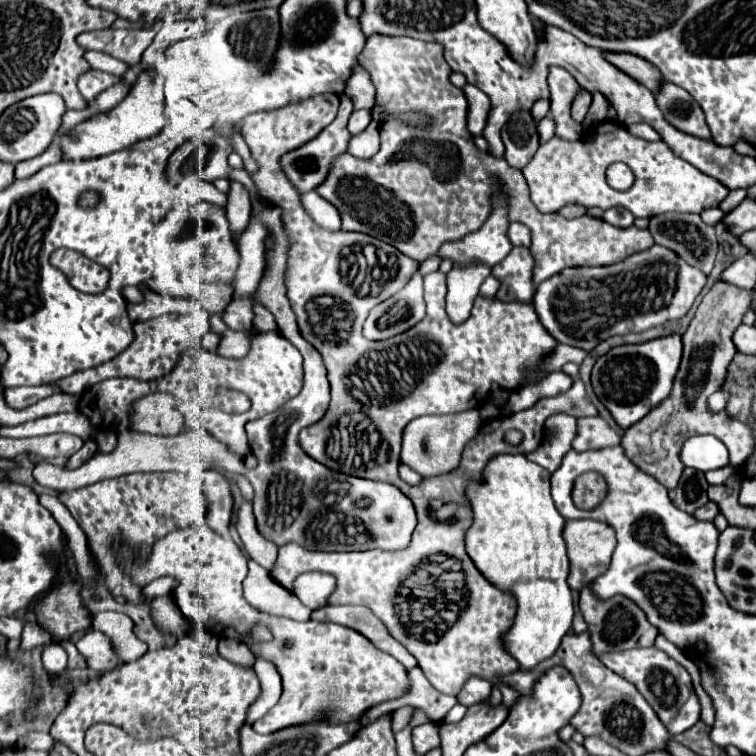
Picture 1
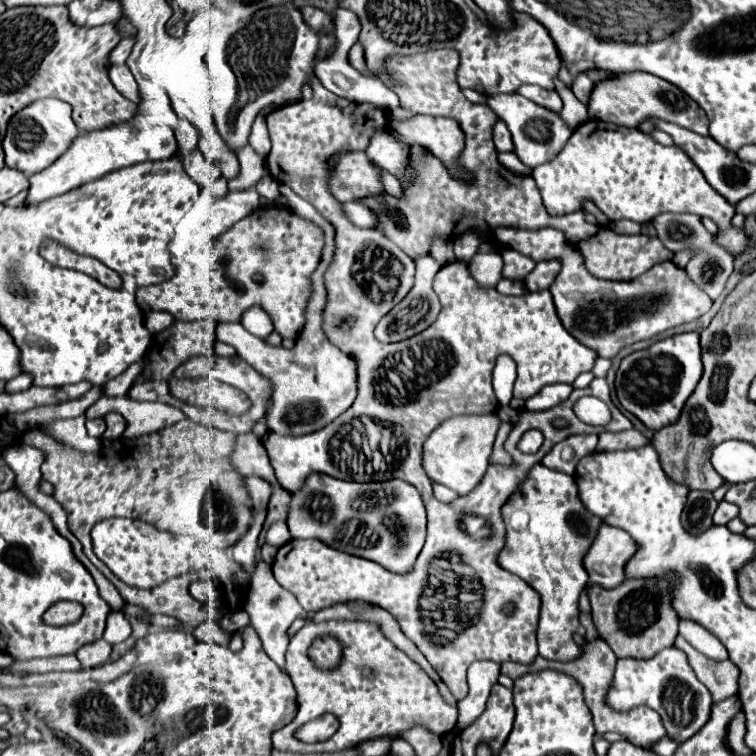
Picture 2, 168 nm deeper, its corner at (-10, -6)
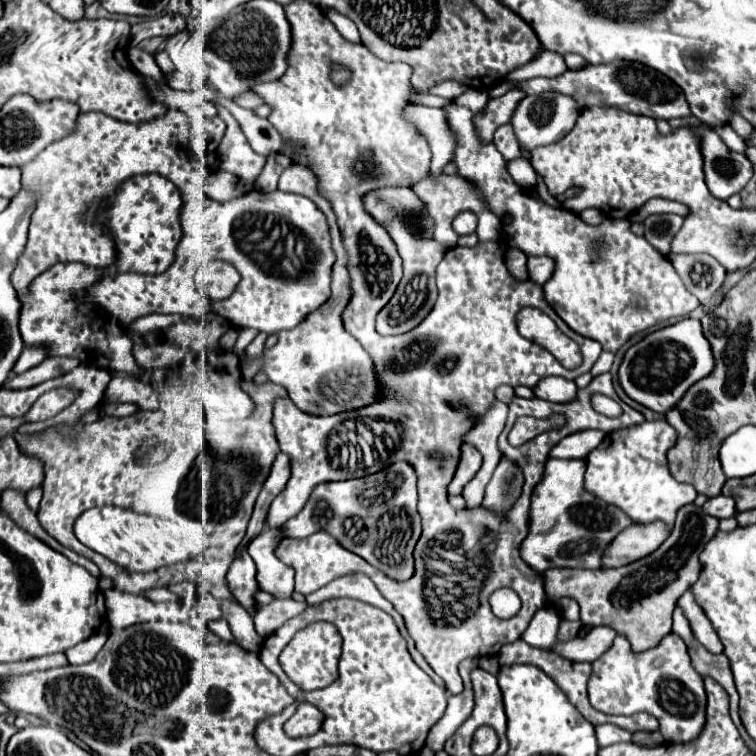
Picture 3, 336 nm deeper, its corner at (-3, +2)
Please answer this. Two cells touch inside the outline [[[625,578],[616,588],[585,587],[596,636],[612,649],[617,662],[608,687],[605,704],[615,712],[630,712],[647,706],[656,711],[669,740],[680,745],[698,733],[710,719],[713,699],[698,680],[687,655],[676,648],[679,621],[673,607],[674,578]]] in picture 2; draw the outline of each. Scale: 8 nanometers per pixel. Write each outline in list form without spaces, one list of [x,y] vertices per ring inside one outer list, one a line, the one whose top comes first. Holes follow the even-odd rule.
[[[625,578],[613,589],[606,589],[598,584],[585,587],[592,607],[596,636],[608,644],[617,659],[647,660],[664,648],[675,645],[680,618],[673,607],[674,578],[666,580],[669,578]]]
[[[672,645],[647,660],[617,659],[605,704],[621,713],[640,706],[651,708],[660,715],[667,739],[680,745],[692,738],[708,722],[713,699],[708,688],[698,680],[690,667],[685,652]]]

